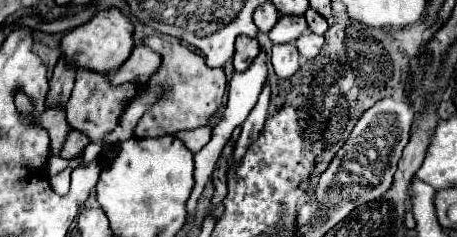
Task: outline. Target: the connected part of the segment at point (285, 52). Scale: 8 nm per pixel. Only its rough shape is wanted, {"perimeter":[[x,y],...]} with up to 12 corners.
{"perimeter":[[272,46],[270,62],[278,78],[298,70],[298,48]]}

